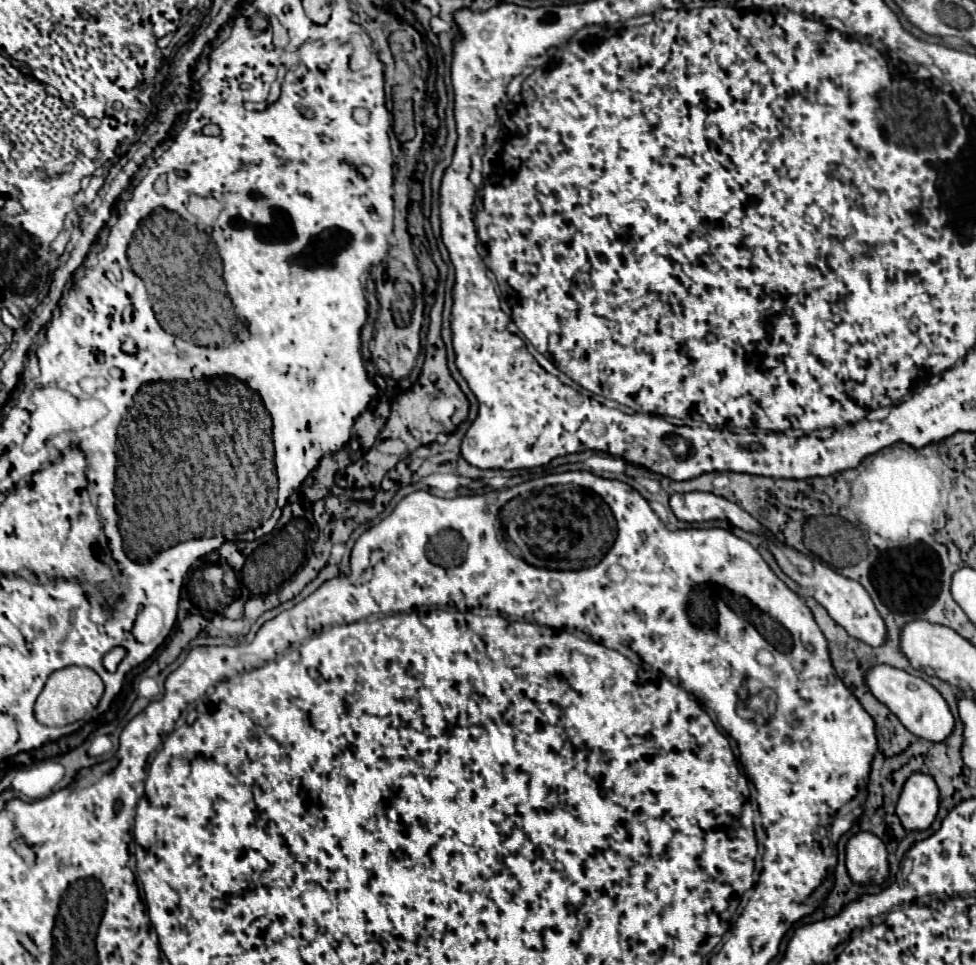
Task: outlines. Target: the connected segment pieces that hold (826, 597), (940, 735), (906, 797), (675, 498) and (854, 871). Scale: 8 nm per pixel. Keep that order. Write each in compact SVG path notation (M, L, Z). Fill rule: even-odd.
M789 562L789 578L793 578L797 584L801 586L807 586L811 590L811 596L829 612L829 616L839 624L843 626L853 638L861 640L861 642L867 642L869 646L881 646L885 642L885 624L879 616L879 612L875 610L875 604L873 600L869 598L869 594L865 592L865 588L855 582L855 580L849 580L841 574L837 574L835 570L823 566L821 562L813 566L813 576L803 576L799 574L793 564Z
M877 664L877 666L871 666L865 672L863 680L865 680L865 686L869 688L869 692L881 704L885 704L901 720L901 724L909 732L913 732L915 736L931 740L931 742L941 742L951 734L953 724L955 724L953 714L951 714L947 702L943 700L943 696L929 682L925 682L923 678L911 676L911 674L907 674L903 670L897 670L893 666Z
M913 772L901 790L897 816L907 830L925 830L935 820L939 808L937 784L929 774Z
M709 492L673 494L671 496L671 510L683 522L727 520L745 532L763 534L763 526L751 514L747 514L737 504L733 504L721 496L709 494Z
M857 832L845 846L845 866L857 884L887 878L885 844L871 832Z

